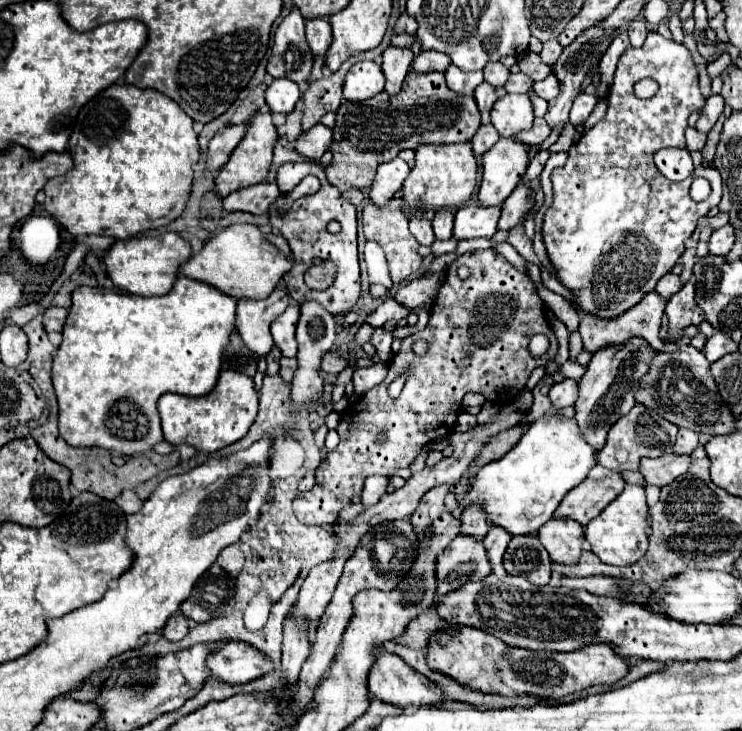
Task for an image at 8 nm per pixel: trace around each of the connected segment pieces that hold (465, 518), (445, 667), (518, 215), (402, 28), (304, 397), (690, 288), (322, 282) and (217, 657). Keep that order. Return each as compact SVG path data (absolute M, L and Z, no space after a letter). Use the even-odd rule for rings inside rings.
M476 505L462 511L460 521L462 521L462 533L460 535L470 535L476 541L482 541L486 537L488 521L486 521L486 515L482 513L482 509L478 509Z
M460 627L454 637L442 629L438 641L428 641L426 663L436 673L446 673L446 677L456 679L460 685L470 685L470 689L482 693L498 693L504 697L536 695L542 699L562 699L564 695L580 693L598 683L612 685L628 673L628 661L618 657L612 647L604 643L586 645L570 653L530 651L506 645L474 627Z
M518 185L512 195L502 203L502 215L498 221L500 231L510 231L516 223L522 221L522 217L534 207L534 189L526 185Z
M402 13L400 19L396 21L394 31L396 31L396 33L408 33L408 35L414 35L414 33L416 33L416 21L414 21L414 17L410 17L408 13Z
M306 301L300 305L300 321L296 327L296 339L298 339L298 371L292 379L292 401L294 405L302 405L302 403L310 403L316 395L324 393L324 385L322 385L322 377L320 377L320 359L326 351L332 349L334 341L336 341L336 333L338 333L338 325L334 315L330 315L322 305L318 305L316 301Z
M686 283L674 297L666 303L666 317L668 317L668 337L672 341L682 337L682 331L690 325L698 325L704 321L702 311L696 303L694 285Z
M324 261L322 265L314 265L306 271L306 285L310 289L328 289L334 283L336 265L332 261Z
M228 641L208 657L208 667L226 683L248 683L272 671L274 663L244 641Z

